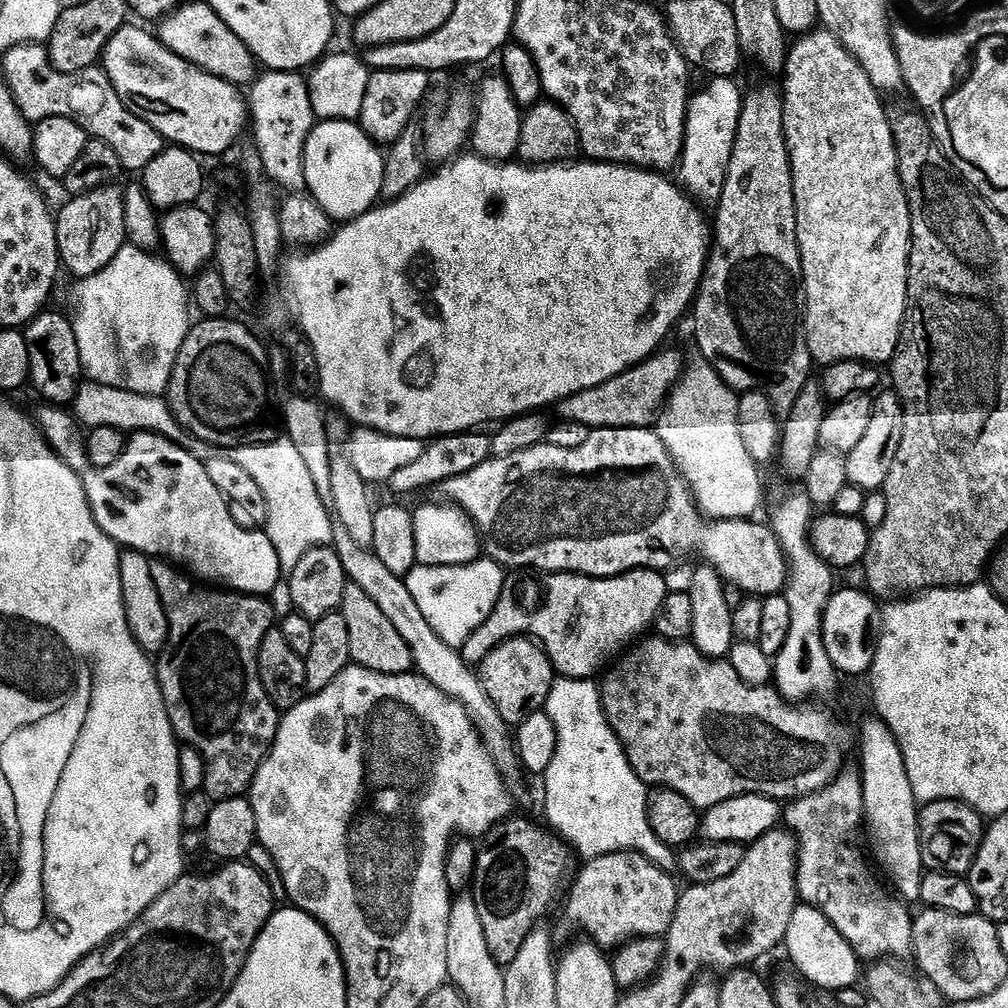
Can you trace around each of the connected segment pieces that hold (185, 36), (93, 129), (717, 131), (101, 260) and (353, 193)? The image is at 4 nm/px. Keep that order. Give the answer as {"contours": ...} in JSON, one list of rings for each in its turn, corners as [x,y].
{"contours":[[[[207,2],[181,3],[176,11],[159,21],[158,28],[160,41],[174,54],[186,58],[186,62],[237,86],[248,86],[256,80],[256,57],[242,42],[242,38],[238,38],[238,34],[234,34],[234,30],[230,30],[230,26],[222,22],[222,18]]],[[[43,43],[18,45],[3,53],[2,60],[4,60],[2,74],[24,117],[30,122],[39,122],[46,118],[71,118],[71,120],[78,121],[87,130],[91,139],[106,142],[106,146],[110,146],[110,150],[118,154],[118,162],[125,173],[143,173],[144,168],[150,166],[150,162],[154,162],[154,158],[158,158],[158,154],[164,152],[166,147],[164,137],[158,134],[158,130],[154,130],[154,126],[150,126],[150,122],[138,118],[124,105],[120,95],[112,91],[107,79],[84,80],[88,78],[81,78],[79,75],[71,76],[58,71],[48,59],[48,50]]],[[[713,77],[702,92],[689,99],[683,154],[676,170],[676,180],[690,196],[703,203],[719,201],[725,188],[744,97],[736,82],[733,77]]],[[[119,187],[99,188],[85,196],[73,196],[56,216],[56,237],[61,265],[75,278],[102,271],[126,246],[124,194]]],[[[325,120],[317,123],[305,146],[304,168],[307,191],[333,221],[356,220],[381,199],[385,153],[368,137],[359,123]]]]}

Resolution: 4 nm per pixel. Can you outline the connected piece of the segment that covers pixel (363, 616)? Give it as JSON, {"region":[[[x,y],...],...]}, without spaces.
{"region":[[[348,583],[346,594],[342,598],[338,611],[345,616],[347,633],[350,634],[350,654],[353,665],[391,676],[402,676],[413,671],[410,646],[402,642],[402,634],[394,630],[390,618],[386,618],[386,614],[378,610],[374,598],[370,598],[366,590],[362,590],[362,586]]]}

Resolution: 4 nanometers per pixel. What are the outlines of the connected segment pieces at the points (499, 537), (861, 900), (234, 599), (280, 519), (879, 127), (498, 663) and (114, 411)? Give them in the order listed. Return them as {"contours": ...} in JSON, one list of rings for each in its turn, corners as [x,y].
{"contours":[[[[593,428],[590,438],[586,443],[574,450],[562,450],[562,446],[542,443],[530,450],[518,450],[518,454],[497,456],[482,462],[470,474],[462,474],[458,478],[450,478],[446,483],[439,485],[445,501],[456,504],[466,513],[480,532],[483,551],[487,559],[495,560],[497,564],[508,570],[535,570],[537,573],[546,572],[576,572],[580,576],[621,576],[639,568],[653,568],[655,572],[667,573],[683,562],[684,556],[701,556],[703,563],[709,568],[714,568],[720,579],[741,588],[744,594],[752,598],[775,596],[785,591],[790,569],[788,557],[780,549],[778,538],[767,523],[755,524],[755,519],[746,520],[713,520],[701,512],[696,500],[692,497],[692,488],[686,478],[680,473],[680,468],[674,458],[666,450],[656,430],[647,428]]],[[[841,771],[840,775],[822,790],[809,796],[798,796],[783,809],[783,823],[787,831],[796,837],[798,845],[796,889],[800,892],[800,900],[807,907],[816,908],[821,912],[834,926],[834,930],[838,930],[838,934],[842,934],[844,941],[856,951],[861,961],[875,962],[885,958],[904,958],[900,956],[908,958],[912,956],[914,916],[913,913],[908,913],[909,905],[889,891],[885,881],[878,875],[865,845],[864,848],[860,845],[860,836],[862,840],[866,832],[864,781],[855,771],[852,772]]],[[[153,563],[152,573],[154,574],[154,586],[158,586],[158,594],[162,594],[162,606],[166,610],[166,618],[168,619],[168,641],[163,652],[159,653],[155,669],[156,679],[160,682],[160,693],[164,696],[164,705],[168,711],[172,728],[175,730],[177,741],[181,745],[198,750],[198,754],[204,759],[203,791],[205,793],[208,792],[210,801],[238,799],[251,789],[256,772],[262,766],[262,762],[268,757],[268,753],[271,752],[276,732],[280,729],[281,713],[277,711],[274,702],[267,696],[267,692],[263,688],[262,678],[259,676],[259,647],[262,646],[262,640],[267,632],[277,623],[278,615],[276,616],[275,610],[272,609],[271,599],[263,596],[249,596],[245,593],[231,590],[217,590],[215,587],[205,586],[171,563]]],[[[241,444],[235,449],[234,459],[240,463],[242,470],[246,470],[246,474],[250,474],[250,478],[254,478],[254,482],[258,482],[262,498],[266,498],[266,531],[276,547],[281,566],[287,565],[298,550],[314,550],[332,544],[333,513],[314,487],[314,478],[310,478],[310,470],[300,455],[292,462],[278,462],[278,470],[272,470],[270,445]]],[[[813,30],[801,35],[796,45],[787,49],[787,63],[782,71],[782,95],[784,98],[784,136],[788,140],[788,153],[794,178],[794,206],[798,222],[798,246],[802,262],[804,285],[804,329],[808,349],[817,365],[827,366],[838,360],[863,360],[865,364],[884,366],[896,354],[900,345],[900,332],[908,315],[908,255],[912,249],[912,215],[904,187],[900,181],[900,167],[896,157],[896,143],[890,130],[890,122],[881,93],[870,82],[866,70],[842,46],[842,42],[830,31]]],[[[513,638],[504,644],[499,644],[487,658],[478,666],[478,675],[490,702],[498,706],[498,714],[510,726],[519,726],[530,714],[541,711],[548,703],[548,695],[554,683],[554,669],[548,661],[548,655],[544,653],[539,644],[528,638]]],[[[88,382],[81,387],[74,401],[74,415],[85,429],[98,427],[114,427],[125,434],[137,432],[152,432],[155,436],[164,436],[170,442],[182,446],[193,456],[207,457],[210,452],[209,445],[191,436],[187,430],[176,421],[172,415],[172,408],[167,399],[158,396],[143,396],[126,390],[111,388],[105,384]]]]}

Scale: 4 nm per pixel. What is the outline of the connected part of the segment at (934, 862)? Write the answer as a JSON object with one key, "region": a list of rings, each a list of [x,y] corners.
{"region":[[[935,800],[920,808],[920,849],[931,871],[967,877],[980,853],[986,831],[985,817],[960,800]]]}

